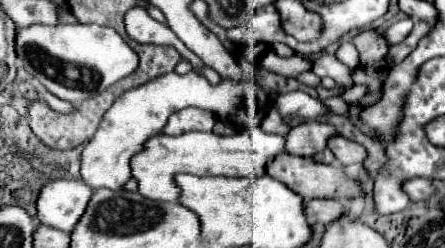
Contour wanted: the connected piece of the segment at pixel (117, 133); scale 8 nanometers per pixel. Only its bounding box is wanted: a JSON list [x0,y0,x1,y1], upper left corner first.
[81,71,269,191]

